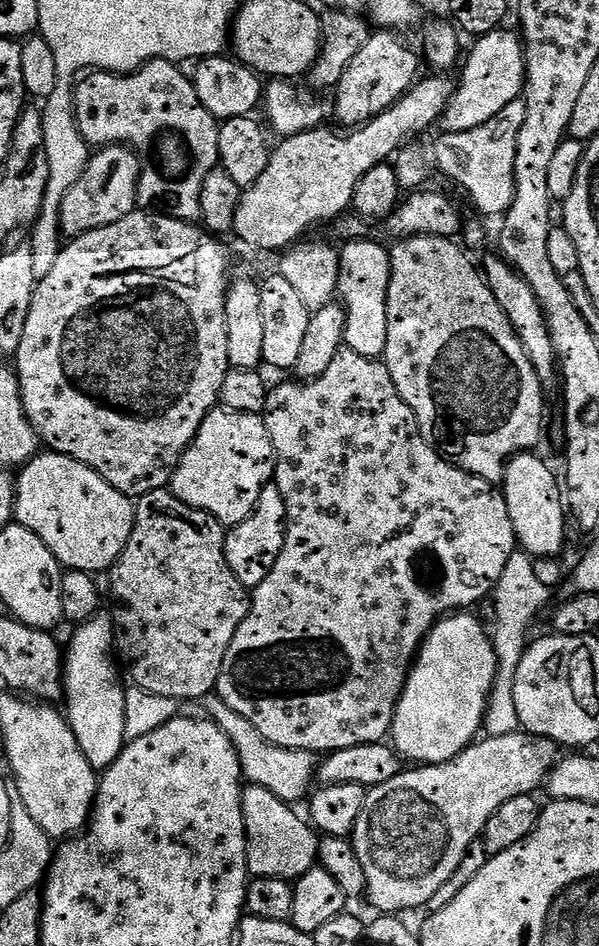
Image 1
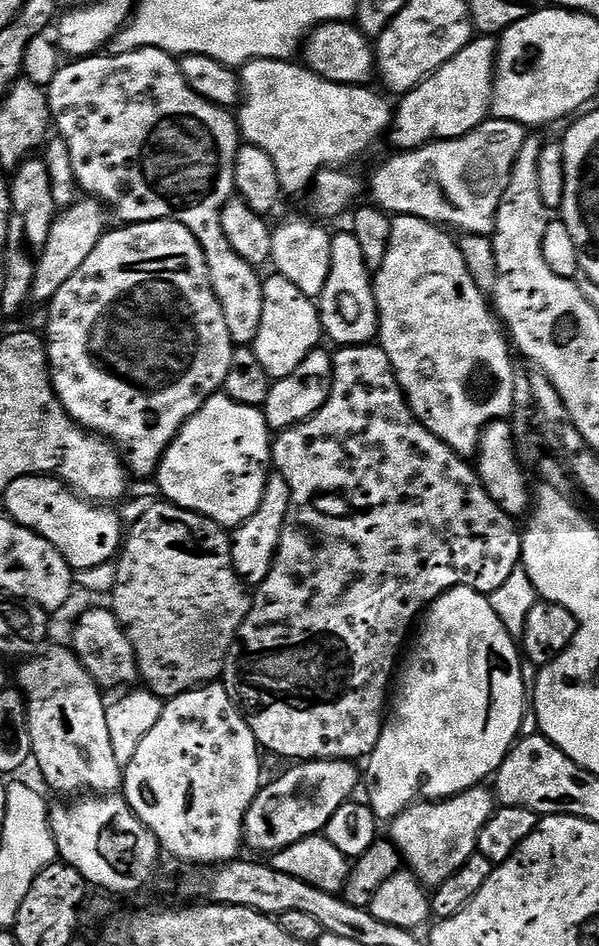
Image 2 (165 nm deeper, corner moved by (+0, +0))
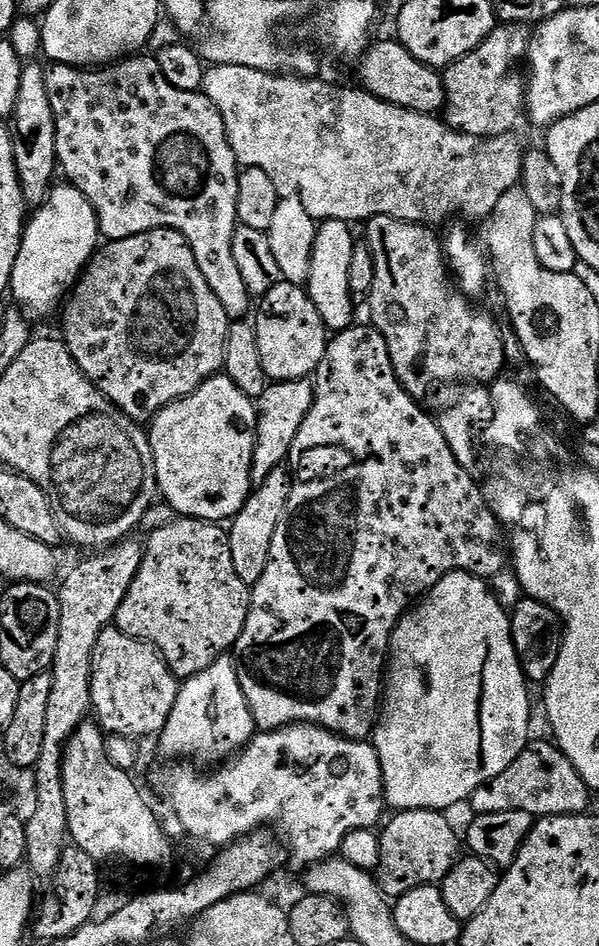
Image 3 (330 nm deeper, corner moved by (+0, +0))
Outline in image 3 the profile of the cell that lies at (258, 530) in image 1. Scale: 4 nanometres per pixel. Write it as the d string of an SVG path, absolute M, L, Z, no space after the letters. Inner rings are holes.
M281 466L275 468L262 483L253 487L252 494L242 506L242 510L238 510L238 514L233 516L227 525L230 558L234 558L234 570L238 570L238 578L242 578L242 582L246 582L250 586L256 584L258 578L262 578L262 574L266 574L266 562L270 562L270 546L274 542L274 530L278 530L278 522L282 522L282 514L286 510L286 502L292 493L293 479L294 473L291 467Z

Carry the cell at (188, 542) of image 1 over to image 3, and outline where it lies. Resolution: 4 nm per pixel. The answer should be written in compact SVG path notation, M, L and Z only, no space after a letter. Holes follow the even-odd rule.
M178 518L174 522L170 522L170 526L162 526L162 530L151 533L147 539L144 544L142 566L138 566L138 574L134 578L134 582L130 582L130 590L126 594L126 598L122 598L122 606L118 606L114 624L126 634L155 646L160 652L160 657L167 662L170 670L176 675L177 680L183 682L189 680L194 674L202 674L202 670L206 670L206 666L214 666L214 662L218 662L218 658L229 655L235 649L238 638L246 626L248 607L252 601L250 585L242 582L242 578L238 578L238 570L234 570L234 558L230 558L230 542L227 531L219 523L210 520Z

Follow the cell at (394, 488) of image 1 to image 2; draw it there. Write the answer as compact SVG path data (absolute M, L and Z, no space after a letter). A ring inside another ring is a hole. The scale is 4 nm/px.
M375 343L349 344L337 347L332 352L330 398L326 398L322 410L315 412L310 419L295 424L293 428L283 429L273 439L272 464L275 471L282 478L286 478L286 482L290 482L290 510L282 526L282 538L278 542L270 574L266 574L266 578L255 589L251 597L252 609L242 622L232 649L228 651L222 683L236 707L244 713L244 719L252 728L257 744L265 753L273 752L274 755L288 760L286 762L360 762L371 756L374 746L378 746L378 738L384 729L386 709L390 704L390 685L393 683L402 649L418 617L451 588L472 588L476 592L491 594L503 586L510 574L521 567L522 532L519 527L516 529L517 521L507 516L498 506L498 502L494 502L494 498L486 494L480 477L476 475L475 467L465 457L450 450L446 442L430 434L430 430L426 430L424 423L412 413L408 399L396 381L390 358L383 348Z

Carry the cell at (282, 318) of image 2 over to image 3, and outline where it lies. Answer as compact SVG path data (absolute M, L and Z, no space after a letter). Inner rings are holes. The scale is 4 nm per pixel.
M281 282L274 286L274 290L259 297L254 323L258 334L258 350L262 353L262 370L266 370L269 381L306 380L315 373L328 349L330 333L322 322L322 314L318 314L318 306L314 306L314 302L301 285Z

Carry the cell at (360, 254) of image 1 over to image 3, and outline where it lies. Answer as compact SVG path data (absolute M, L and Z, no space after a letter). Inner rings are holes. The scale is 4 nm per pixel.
M341 220L323 221L317 227L314 254L310 258L306 291L314 306L318 306L318 314L322 314L322 322L332 334L351 328L354 323L354 305L350 298L350 254L354 254L357 241L352 237L352 231L353 225Z

